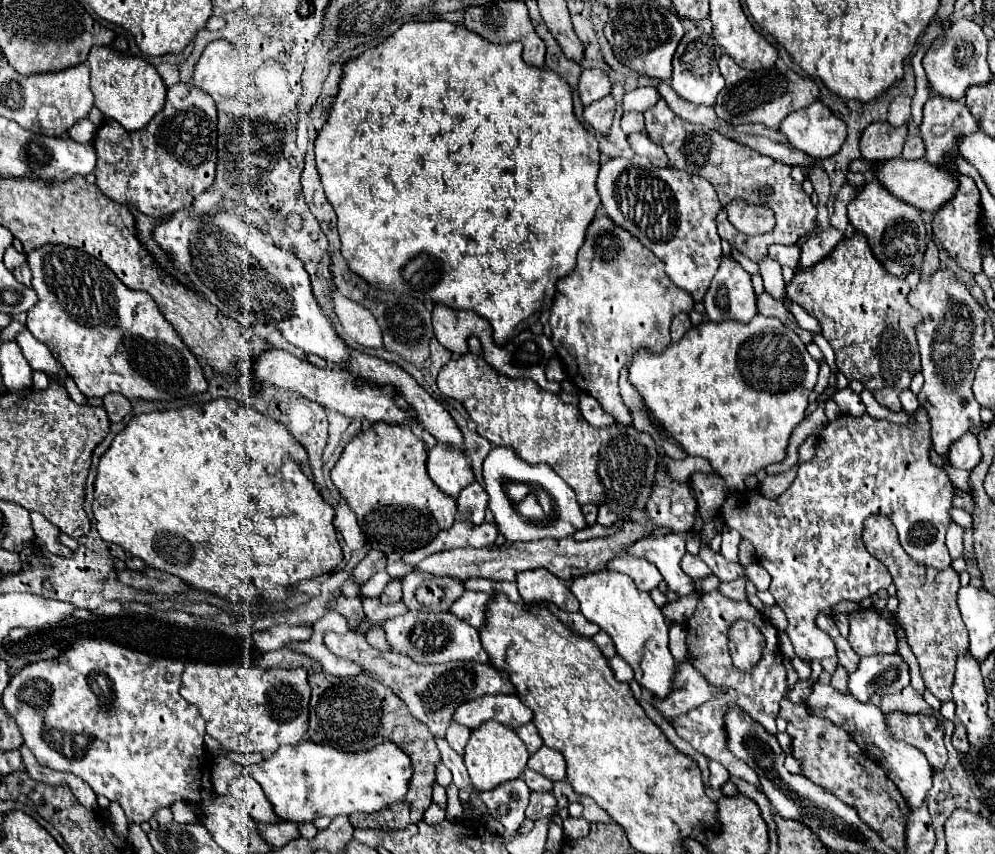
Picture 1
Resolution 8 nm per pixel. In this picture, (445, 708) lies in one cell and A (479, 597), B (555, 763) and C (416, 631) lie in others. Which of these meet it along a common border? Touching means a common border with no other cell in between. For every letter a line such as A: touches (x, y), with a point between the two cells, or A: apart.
A: apart
B: apart
C: touches (436, 663)

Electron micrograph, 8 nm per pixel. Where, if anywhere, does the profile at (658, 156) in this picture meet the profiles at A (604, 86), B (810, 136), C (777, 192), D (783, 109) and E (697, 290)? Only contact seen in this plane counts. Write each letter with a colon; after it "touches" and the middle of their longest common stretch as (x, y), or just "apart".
A: apart
B: apart
C: touches (659, 145)
D: apart
E: touches (651, 160)

